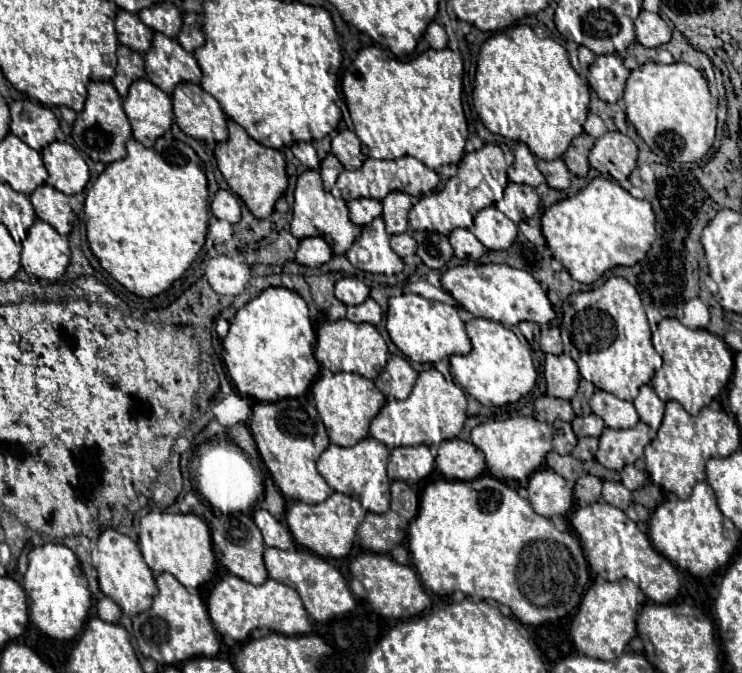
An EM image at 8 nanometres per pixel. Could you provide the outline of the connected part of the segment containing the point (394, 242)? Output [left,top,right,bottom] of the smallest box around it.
[391,232,417,258]

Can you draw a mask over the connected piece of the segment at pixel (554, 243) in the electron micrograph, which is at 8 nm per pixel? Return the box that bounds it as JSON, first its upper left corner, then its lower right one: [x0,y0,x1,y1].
[541,178,655,284]

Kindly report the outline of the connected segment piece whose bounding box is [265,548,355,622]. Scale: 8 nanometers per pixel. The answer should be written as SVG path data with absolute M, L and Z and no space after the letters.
M267 548L265 550L265 566L267 566L269 578L273 578L281 584L287 584L287 586L291 586L299 592L299 596L305 604L305 610L317 622L333 620L333 618L337 618L337 616L355 608L355 596L353 596L351 588L347 586L345 578L341 576L341 572L309 550L303 550L303 548L289 550Z

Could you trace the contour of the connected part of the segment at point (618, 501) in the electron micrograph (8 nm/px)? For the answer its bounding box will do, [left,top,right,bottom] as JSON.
[603,482,631,510]

